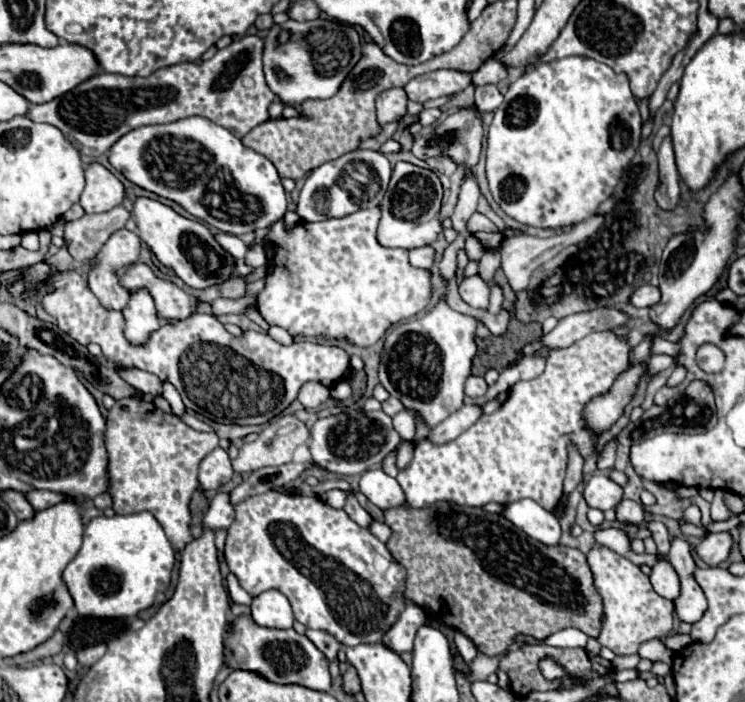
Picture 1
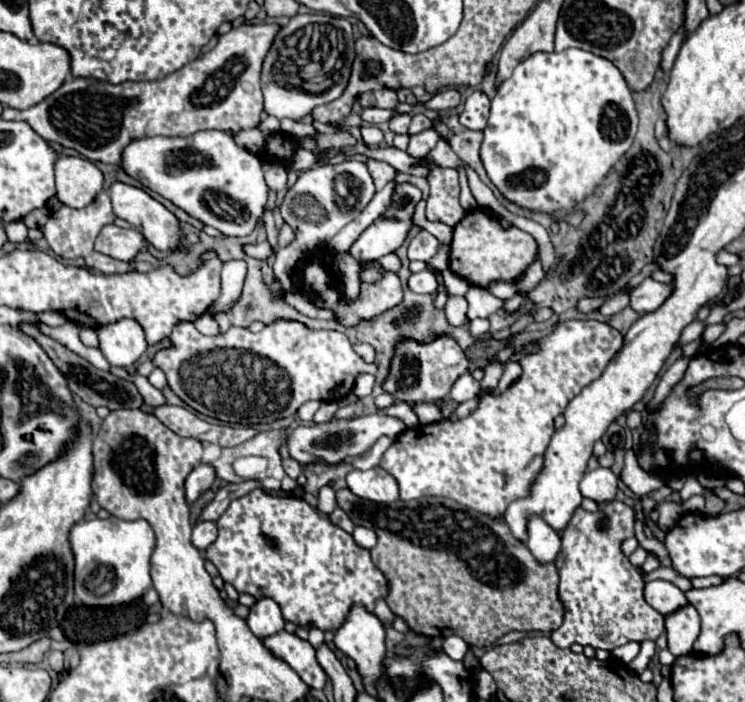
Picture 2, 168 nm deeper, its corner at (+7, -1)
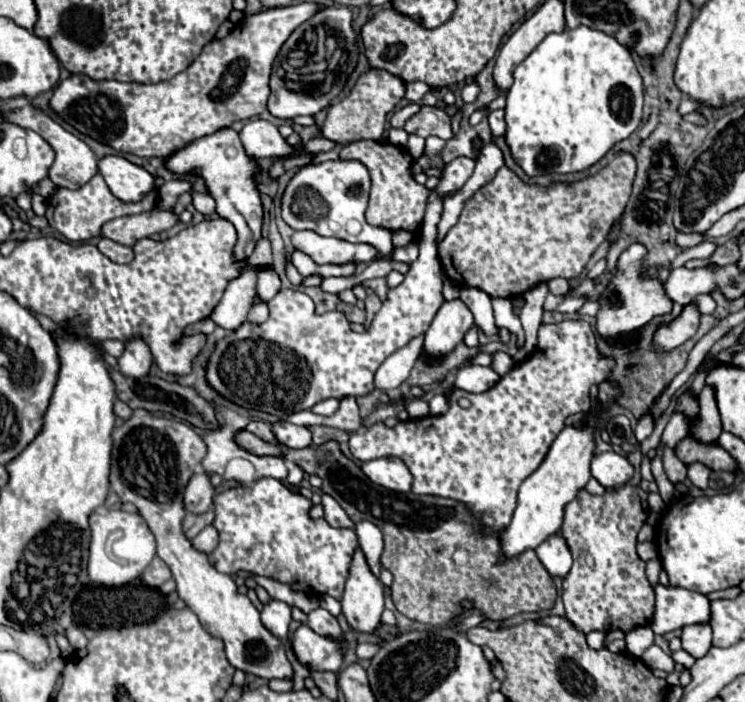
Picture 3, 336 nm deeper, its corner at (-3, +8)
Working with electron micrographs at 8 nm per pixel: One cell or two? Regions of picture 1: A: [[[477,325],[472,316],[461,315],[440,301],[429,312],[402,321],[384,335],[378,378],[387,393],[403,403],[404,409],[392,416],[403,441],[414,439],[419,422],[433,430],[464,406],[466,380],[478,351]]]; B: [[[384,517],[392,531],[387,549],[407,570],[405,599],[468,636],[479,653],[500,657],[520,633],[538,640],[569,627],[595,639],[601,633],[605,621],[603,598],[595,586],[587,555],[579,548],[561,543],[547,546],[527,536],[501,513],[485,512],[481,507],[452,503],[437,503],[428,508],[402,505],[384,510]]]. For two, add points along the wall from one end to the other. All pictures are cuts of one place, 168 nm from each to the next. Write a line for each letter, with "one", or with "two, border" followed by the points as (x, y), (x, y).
A: one
B: one

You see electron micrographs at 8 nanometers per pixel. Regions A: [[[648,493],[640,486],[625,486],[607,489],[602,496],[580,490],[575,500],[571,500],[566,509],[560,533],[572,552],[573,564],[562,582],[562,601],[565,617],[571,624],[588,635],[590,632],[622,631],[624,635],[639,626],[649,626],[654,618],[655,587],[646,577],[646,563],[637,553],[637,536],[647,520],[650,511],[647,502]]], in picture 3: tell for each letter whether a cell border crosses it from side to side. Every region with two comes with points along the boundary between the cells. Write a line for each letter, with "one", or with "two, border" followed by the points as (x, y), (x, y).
A: one

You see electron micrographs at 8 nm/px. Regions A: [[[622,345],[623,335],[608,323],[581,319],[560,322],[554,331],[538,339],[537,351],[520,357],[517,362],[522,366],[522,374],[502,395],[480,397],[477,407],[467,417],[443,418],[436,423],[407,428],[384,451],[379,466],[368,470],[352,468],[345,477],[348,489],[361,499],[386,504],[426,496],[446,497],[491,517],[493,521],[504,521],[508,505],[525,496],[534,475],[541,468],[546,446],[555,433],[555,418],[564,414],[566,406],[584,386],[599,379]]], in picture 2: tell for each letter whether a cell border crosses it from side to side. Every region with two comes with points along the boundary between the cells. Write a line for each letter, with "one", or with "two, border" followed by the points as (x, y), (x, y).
A: two, border (378, 466), (381, 466), (397, 482), (399, 499)

